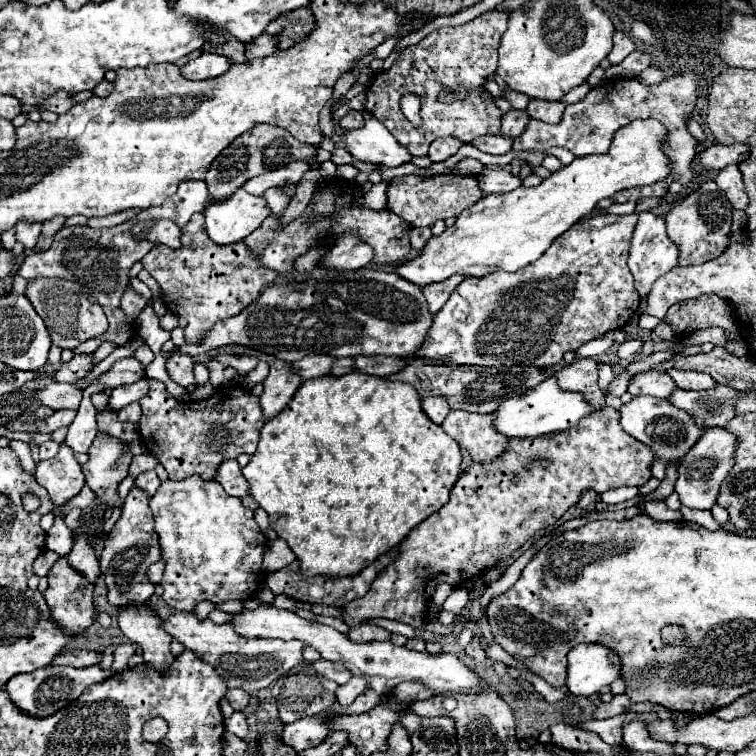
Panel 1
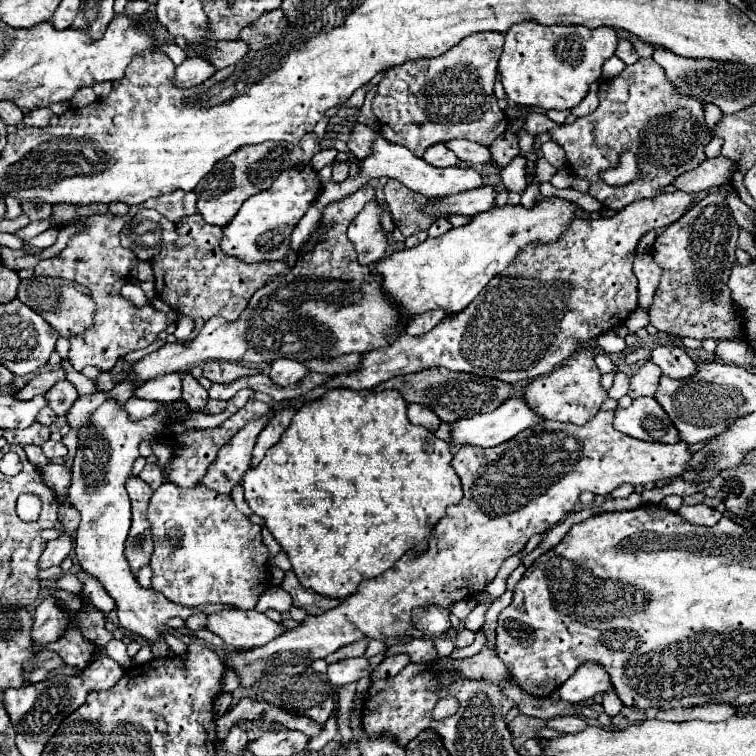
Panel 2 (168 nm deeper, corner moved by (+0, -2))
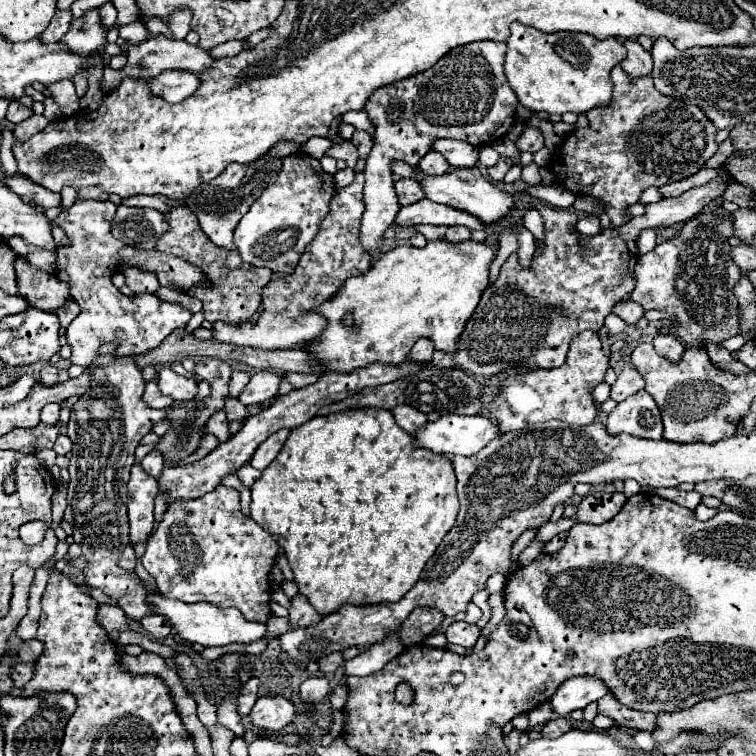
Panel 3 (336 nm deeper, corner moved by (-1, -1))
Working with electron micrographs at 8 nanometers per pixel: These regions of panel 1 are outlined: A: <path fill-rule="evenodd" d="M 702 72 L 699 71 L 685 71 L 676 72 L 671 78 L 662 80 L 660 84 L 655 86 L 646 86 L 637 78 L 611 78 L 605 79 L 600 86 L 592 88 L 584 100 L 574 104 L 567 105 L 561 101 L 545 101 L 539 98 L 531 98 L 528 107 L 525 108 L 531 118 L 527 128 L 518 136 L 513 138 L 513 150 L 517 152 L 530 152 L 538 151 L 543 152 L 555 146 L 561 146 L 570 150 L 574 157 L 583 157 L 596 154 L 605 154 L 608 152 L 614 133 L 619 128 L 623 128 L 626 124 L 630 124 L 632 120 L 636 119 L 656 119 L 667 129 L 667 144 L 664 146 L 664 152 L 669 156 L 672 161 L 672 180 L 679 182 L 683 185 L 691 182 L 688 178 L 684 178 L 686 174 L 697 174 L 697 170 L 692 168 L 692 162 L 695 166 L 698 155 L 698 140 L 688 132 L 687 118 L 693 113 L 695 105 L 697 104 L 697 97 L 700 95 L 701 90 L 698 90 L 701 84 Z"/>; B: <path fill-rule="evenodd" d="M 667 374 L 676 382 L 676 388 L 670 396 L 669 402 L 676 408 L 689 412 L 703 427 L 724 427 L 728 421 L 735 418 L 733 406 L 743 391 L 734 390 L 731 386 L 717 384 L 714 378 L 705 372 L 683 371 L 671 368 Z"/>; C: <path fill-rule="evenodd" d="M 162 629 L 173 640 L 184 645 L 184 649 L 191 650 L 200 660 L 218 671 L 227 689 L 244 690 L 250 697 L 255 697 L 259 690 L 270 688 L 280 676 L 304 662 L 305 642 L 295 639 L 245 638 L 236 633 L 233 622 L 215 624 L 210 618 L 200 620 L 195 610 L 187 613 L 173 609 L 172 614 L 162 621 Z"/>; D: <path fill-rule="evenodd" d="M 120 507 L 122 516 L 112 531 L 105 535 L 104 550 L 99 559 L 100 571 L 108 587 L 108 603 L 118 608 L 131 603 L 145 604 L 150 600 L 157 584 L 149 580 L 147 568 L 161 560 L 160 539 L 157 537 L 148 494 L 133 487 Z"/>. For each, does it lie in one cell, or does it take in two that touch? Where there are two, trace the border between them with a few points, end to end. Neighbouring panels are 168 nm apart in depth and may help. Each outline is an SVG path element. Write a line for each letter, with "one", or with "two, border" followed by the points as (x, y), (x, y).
A: two, border (567, 105), (563, 110), (561, 118), (553, 124), (539, 119), (531, 119)
B: two, border (717, 384), (701, 390), (677, 387)
C: one
D: one

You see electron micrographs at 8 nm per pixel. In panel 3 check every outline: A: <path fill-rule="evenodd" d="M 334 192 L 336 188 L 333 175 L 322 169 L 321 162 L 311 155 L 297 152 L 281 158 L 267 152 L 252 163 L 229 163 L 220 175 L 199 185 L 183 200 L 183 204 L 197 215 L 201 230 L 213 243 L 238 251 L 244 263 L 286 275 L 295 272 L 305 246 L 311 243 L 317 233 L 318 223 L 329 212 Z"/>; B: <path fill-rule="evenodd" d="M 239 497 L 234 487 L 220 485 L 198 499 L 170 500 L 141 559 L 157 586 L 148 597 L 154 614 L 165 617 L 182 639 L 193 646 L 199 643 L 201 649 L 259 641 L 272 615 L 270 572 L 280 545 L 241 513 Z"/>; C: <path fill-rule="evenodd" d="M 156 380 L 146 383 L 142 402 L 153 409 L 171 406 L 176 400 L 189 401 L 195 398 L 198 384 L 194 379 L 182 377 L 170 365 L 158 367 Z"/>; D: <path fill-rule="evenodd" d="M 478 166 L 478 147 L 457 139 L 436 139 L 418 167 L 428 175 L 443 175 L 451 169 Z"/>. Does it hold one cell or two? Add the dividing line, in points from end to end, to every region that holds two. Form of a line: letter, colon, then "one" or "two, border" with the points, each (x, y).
A: two, border (283, 158), (276, 181), (261, 192), (236, 224), (232, 234), (233, 245), (236, 249)
B: two, border (156, 592), (183, 601), (206, 601), (215, 606), (234, 607), (245, 618), (265, 623)
C: two, border (156, 380), (156, 387), (159, 393), (169, 396), (174, 400)
D: two, border (431, 149), (437, 150), (451, 168)

